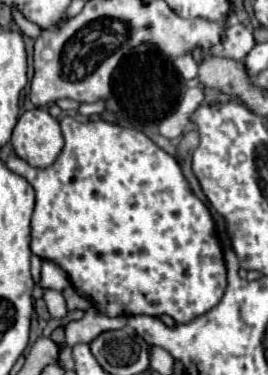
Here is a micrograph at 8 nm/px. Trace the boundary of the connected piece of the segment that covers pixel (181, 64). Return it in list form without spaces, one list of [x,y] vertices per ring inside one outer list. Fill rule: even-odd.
[[[185,54],[185,56],[177,58],[175,64],[177,64],[177,70],[181,72],[181,76],[183,76],[185,80],[193,80],[193,78],[197,76],[197,62],[193,60],[191,54]]]

